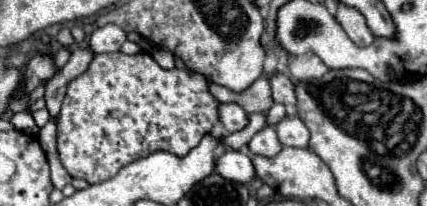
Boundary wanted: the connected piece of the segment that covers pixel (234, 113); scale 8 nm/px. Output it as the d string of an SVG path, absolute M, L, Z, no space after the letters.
M220 103L220 121L232 133L240 131L248 123L248 117L238 103Z

